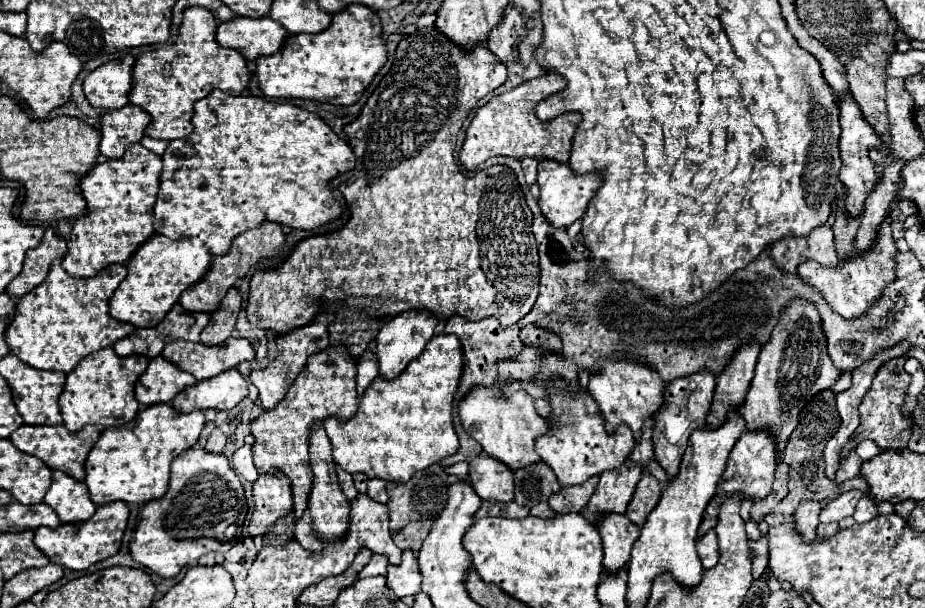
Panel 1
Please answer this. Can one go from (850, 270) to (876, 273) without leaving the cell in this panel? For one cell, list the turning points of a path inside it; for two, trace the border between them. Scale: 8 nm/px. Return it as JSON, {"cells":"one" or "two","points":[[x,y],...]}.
{"cells":"one","points":[[875,274]]}

